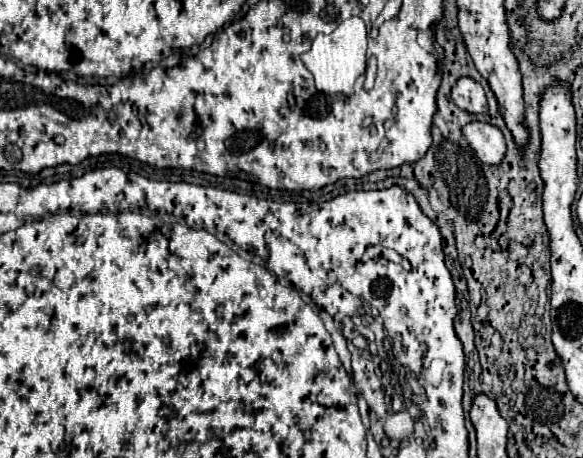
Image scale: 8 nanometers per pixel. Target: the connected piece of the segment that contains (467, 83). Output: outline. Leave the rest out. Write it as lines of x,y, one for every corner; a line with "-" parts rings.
459,78
451,90
451,98
465,112
471,112
471,114
485,114
487,112
485,90
473,78

